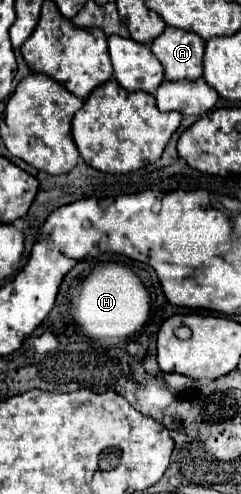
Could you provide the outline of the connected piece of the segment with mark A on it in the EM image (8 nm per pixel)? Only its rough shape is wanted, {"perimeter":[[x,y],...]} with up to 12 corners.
{"perimeter":[[167,27],[151,49],[167,81],[199,79],[205,41]]}

